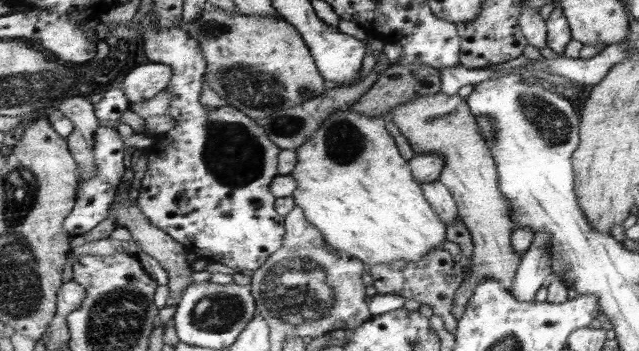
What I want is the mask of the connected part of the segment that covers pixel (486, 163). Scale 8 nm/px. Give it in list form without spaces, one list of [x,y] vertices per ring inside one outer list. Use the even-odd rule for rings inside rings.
[[[439,92],[421,96],[407,104],[394,108],[386,115],[399,128],[410,143],[415,154],[438,154],[445,160],[442,168],[442,182],[457,201],[459,217],[473,239],[472,266],[463,284],[458,288],[453,302],[453,315],[458,319],[466,311],[478,282],[484,276],[499,280],[502,287],[511,292],[514,276],[517,274],[522,256],[513,247],[514,220],[510,217],[510,204],[503,196],[498,183],[497,162],[485,136],[478,128],[477,120],[469,102],[459,95],[449,96]]]

